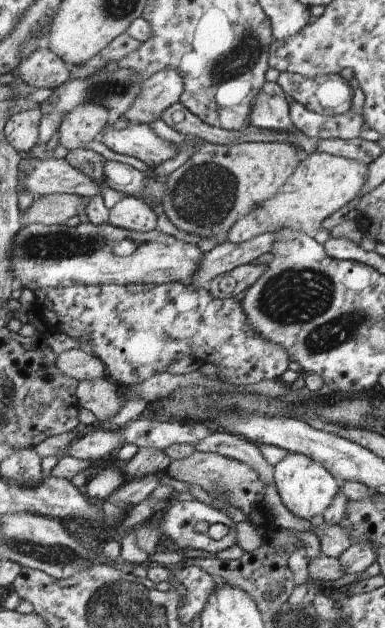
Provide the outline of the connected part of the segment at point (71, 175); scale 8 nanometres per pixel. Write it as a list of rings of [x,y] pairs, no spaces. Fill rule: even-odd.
[[[67,158],[36,160],[21,166],[24,176],[22,186],[35,198],[53,194],[69,194],[91,198],[101,195],[101,187],[95,180],[74,168]]]

